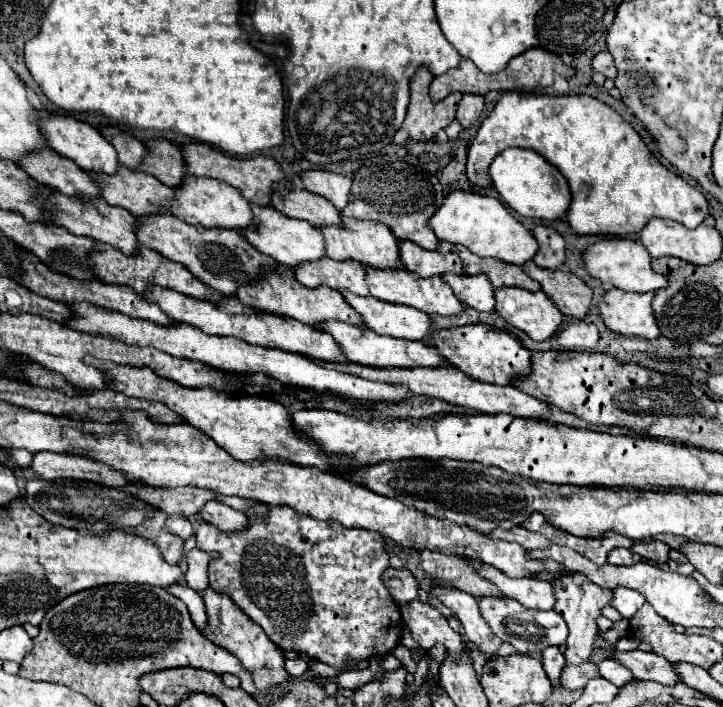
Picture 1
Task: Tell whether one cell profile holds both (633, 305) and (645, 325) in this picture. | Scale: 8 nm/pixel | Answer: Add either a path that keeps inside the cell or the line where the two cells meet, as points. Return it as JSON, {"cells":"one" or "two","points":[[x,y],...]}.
{"cells":"one","points":[[642,314]]}

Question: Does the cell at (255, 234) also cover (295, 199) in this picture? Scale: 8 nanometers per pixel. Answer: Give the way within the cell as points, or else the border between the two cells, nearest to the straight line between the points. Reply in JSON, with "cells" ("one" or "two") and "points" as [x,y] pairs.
{"cells":"two","points":[[270,206],[283,213],[283,215],[307,221],[313,227],[318,228]]}

